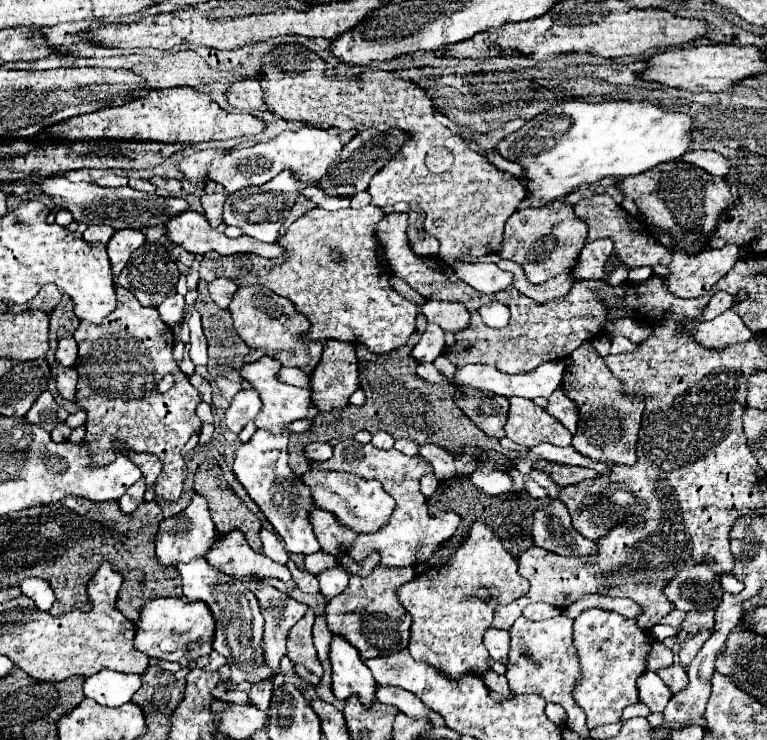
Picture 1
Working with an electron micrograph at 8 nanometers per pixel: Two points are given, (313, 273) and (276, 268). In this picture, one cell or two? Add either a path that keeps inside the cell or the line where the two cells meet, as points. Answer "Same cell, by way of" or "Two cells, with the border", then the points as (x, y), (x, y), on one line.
Same cell, by way of (287, 265), (280, 272)

